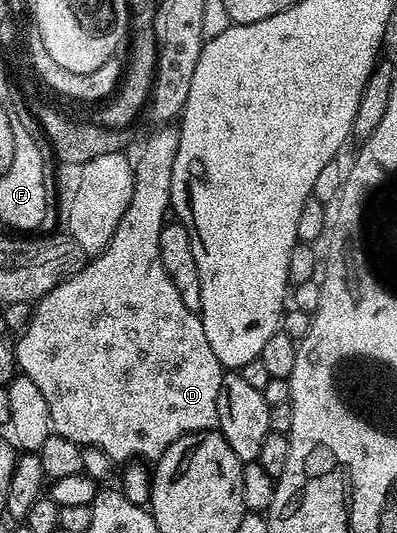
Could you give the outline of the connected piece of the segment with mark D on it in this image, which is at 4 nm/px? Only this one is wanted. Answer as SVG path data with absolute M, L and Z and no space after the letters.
M158 126L154 133L146 140L138 160L133 161L134 189L132 198L128 202L128 210L124 210L124 218L116 226L112 238L105 250L93 257L75 276L68 277L64 282L56 285L51 292L44 294L42 299L33 305L34 313L22 332L22 337L16 340L16 364L21 375L32 380L33 385L44 394L51 414L51 429L57 435L68 438L72 442L82 445L83 449L99 448L110 460L124 460L123 462L157 462L180 438L189 432L208 432L217 429L218 407L216 398L220 394L220 382L224 375L222 363L212 354L212 346L208 346L208 334L204 334L202 317L199 313L188 310L184 301L180 299L180 290L172 286L172 278L168 278L168 270L164 270L164 262L160 262L160 234L163 224L167 223L168 213L171 211L170 191L172 190L172 166L176 162L178 153L178 128L174 126Z

